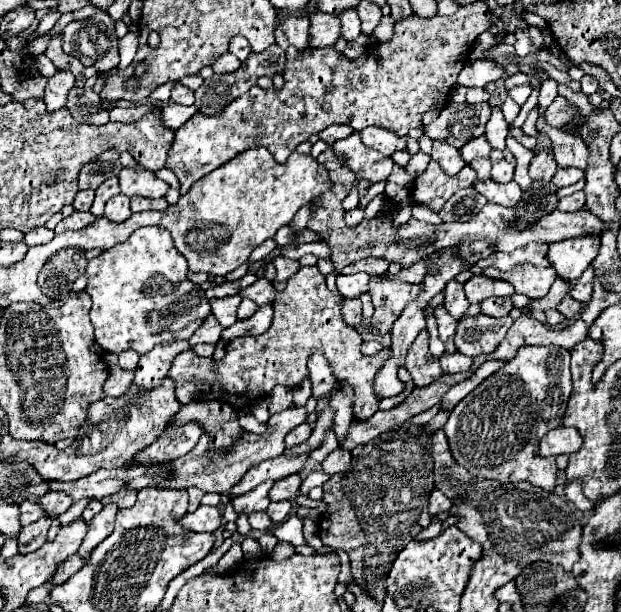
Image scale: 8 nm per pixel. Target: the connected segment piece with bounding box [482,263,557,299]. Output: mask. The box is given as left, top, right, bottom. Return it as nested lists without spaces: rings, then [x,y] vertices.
[[[523,263],[515,267],[513,271],[503,272],[496,267],[483,269],[482,274],[493,279],[499,279],[511,283],[515,287],[515,293],[523,293],[529,299],[541,299],[547,295],[551,283],[557,279],[555,271],[551,267],[535,267],[529,263]]]

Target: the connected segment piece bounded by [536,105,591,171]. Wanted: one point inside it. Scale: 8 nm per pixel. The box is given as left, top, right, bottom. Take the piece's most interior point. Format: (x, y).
(570, 150)

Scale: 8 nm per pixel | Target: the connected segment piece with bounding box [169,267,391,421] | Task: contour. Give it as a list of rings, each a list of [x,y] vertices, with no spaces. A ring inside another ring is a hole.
[[[301,267],[287,279],[287,287],[275,295],[275,317],[263,335],[233,339],[227,343],[225,357],[221,361],[205,359],[203,365],[203,357],[193,351],[183,351],[173,359],[169,377],[175,381],[177,399],[183,405],[189,401],[221,399],[235,407],[245,407],[251,405],[251,401],[271,393],[275,385],[283,385],[287,389],[299,387],[309,377],[307,359],[315,351],[323,351],[325,359],[331,363],[335,379],[349,383],[355,391],[355,419],[369,419],[379,409],[380,402],[373,390],[375,374],[391,356],[391,351],[383,348],[379,355],[365,357],[361,353],[361,335],[341,319],[339,301],[341,297],[327,289],[325,277],[317,267]]]

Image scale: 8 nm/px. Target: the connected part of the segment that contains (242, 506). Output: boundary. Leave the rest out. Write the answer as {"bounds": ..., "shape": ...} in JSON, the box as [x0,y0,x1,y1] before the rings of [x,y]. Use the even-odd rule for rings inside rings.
{"bounds":[233,483,273,513],"shape":[[[261,483],[259,487],[255,487],[253,491],[245,493],[245,495],[239,495],[233,499],[235,503],[235,511],[241,513],[253,513],[253,511],[265,511],[269,507],[269,489],[271,489],[273,483]]]}

